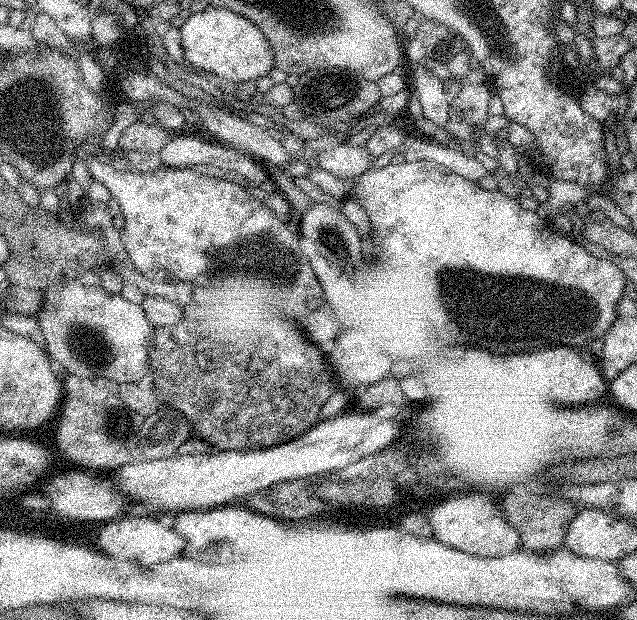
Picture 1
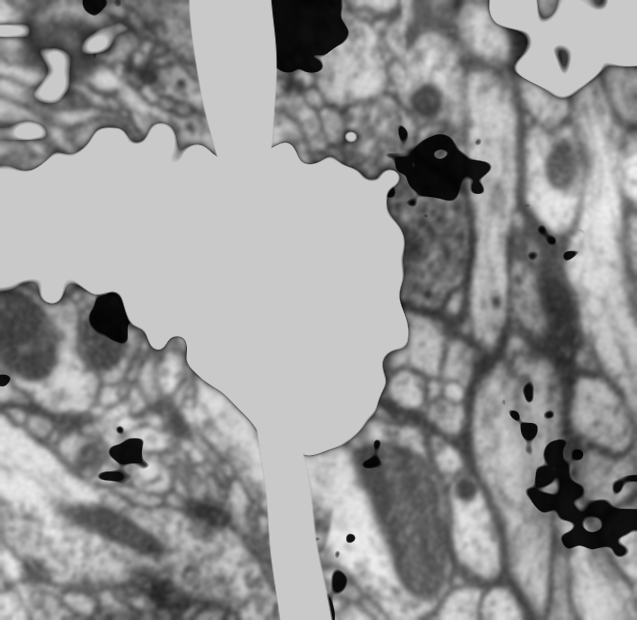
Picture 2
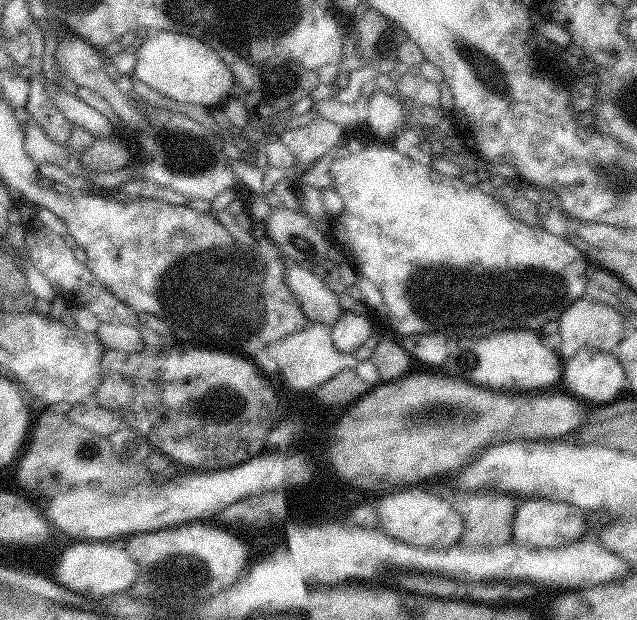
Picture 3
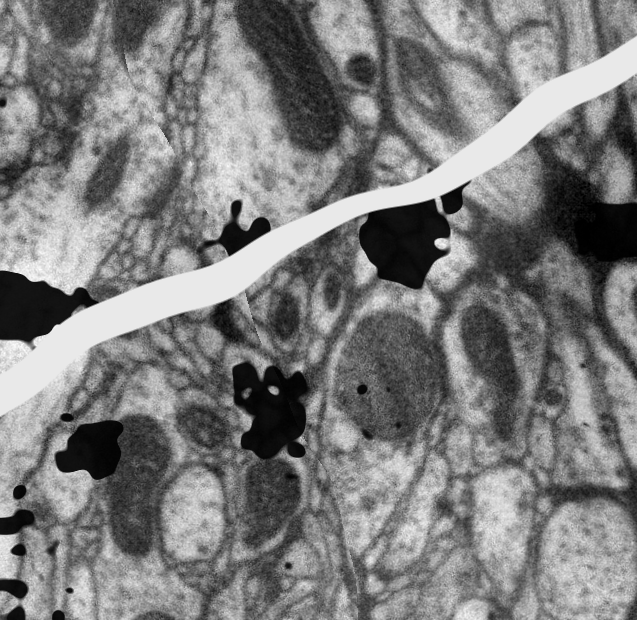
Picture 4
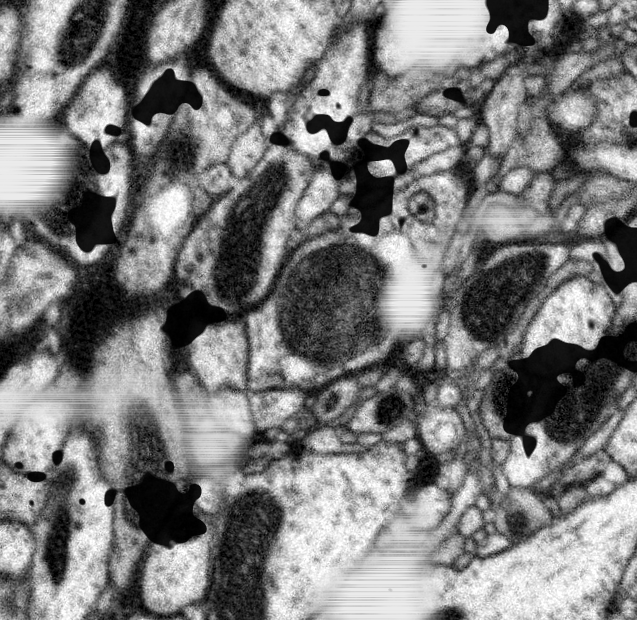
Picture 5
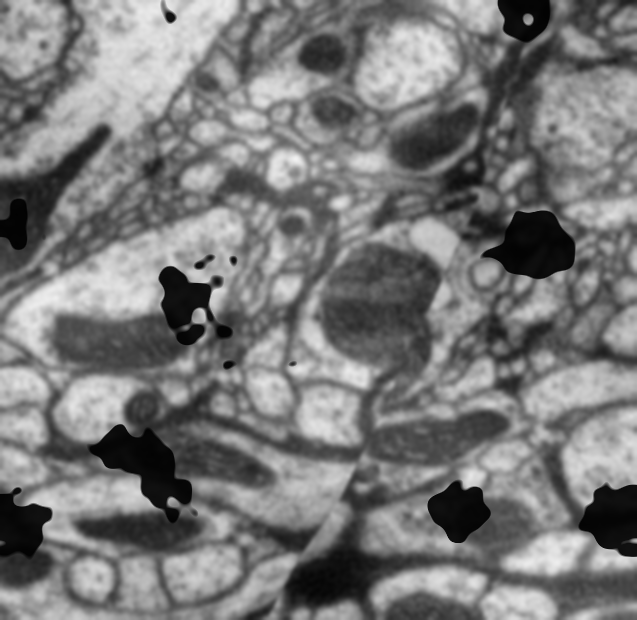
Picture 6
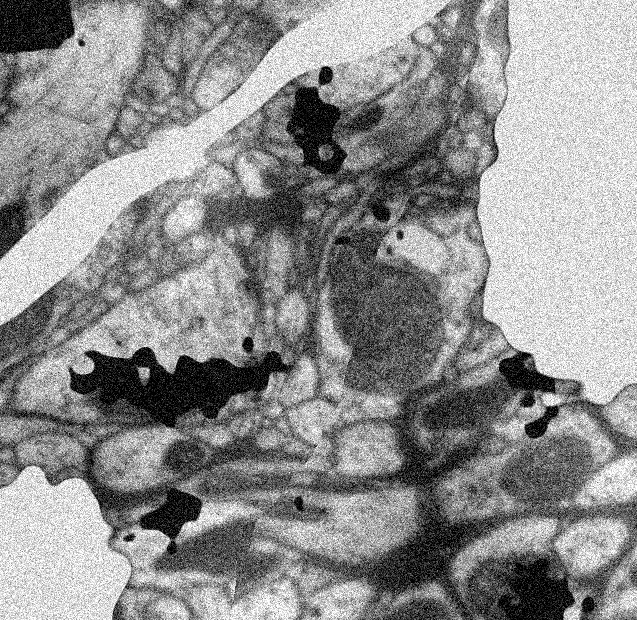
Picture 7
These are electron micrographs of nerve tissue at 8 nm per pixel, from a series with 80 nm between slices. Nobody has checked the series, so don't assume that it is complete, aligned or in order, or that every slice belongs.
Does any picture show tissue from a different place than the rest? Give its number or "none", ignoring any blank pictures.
none

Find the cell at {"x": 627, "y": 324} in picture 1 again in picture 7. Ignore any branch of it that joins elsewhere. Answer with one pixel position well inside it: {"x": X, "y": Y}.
{"x": 43, "y": 456}

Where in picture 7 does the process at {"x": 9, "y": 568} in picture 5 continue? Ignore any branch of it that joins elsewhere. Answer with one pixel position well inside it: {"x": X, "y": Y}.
{"x": 172, "y": 618}

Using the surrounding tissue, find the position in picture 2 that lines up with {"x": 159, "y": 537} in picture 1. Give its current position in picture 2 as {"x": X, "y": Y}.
{"x": 543, "y": 114}

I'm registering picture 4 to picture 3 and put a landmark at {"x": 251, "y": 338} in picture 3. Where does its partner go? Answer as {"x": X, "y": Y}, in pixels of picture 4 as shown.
{"x": 412, "y": 329}

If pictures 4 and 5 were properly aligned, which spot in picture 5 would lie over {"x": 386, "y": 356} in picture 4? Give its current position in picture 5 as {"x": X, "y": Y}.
{"x": 326, "y": 318}

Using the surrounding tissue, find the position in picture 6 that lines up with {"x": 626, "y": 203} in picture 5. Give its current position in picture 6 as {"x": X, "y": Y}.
{"x": 529, "y": 75}

